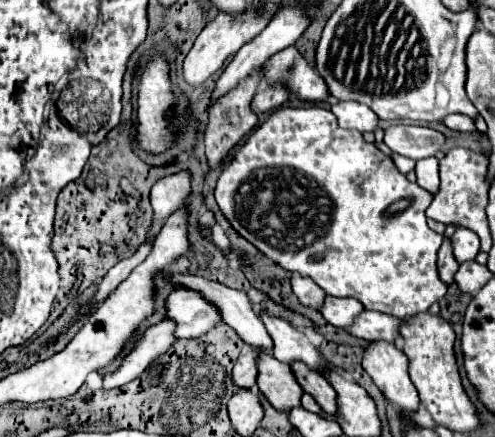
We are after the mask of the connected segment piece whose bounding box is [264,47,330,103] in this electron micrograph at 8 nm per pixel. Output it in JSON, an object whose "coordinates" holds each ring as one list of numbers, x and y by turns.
{"coordinates":[[288,47,286,51,272,55,264,63,264,71,268,83,286,83,302,101,322,103,330,97,322,77,304,61,296,47]]}

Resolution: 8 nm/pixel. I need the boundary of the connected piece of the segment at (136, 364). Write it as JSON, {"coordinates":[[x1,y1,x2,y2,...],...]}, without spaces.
{"coordinates":[[162,321,158,325,148,327,134,343,132,351,122,359,122,365,114,373,106,373,102,377,104,389,122,387,128,381,136,379,146,367,152,363,152,359,158,359,158,355,166,353,170,343,174,341,174,323]]}

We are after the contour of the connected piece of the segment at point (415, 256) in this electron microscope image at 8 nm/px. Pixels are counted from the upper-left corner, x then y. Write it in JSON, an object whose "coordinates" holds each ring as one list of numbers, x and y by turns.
{"coordinates":[[280,107,280,109,276,109,262,123,262,127,256,127,252,131,252,135,238,147,232,161,224,167,222,175,218,177,214,197,216,197,220,211,230,221,230,225,246,241,250,241,258,251,262,251,266,257,270,257,274,263,278,263,286,271,296,271,300,275,314,279,314,283,320,285,326,291,326,295,354,297,354,299,360,299,368,311,380,311,380,313,404,319,404,317,412,317,420,311,428,311,430,305,440,301,446,293,446,285,438,279,438,269,436,269,436,253,438,253,444,237,434,233,426,225,426,215,424,215,428,203,432,201,432,193,420,189,416,183,410,183,396,169,394,161,390,157,386,157,384,153,380,153,374,143,366,143,358,131,340,129,332,111,326,107]]}

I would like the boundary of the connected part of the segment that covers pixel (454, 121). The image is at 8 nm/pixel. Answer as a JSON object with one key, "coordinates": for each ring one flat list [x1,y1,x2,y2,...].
{"coordinates":[[446,115,444,119,440,119,440,123,452,131,476,131,474,121,466,115]]}

